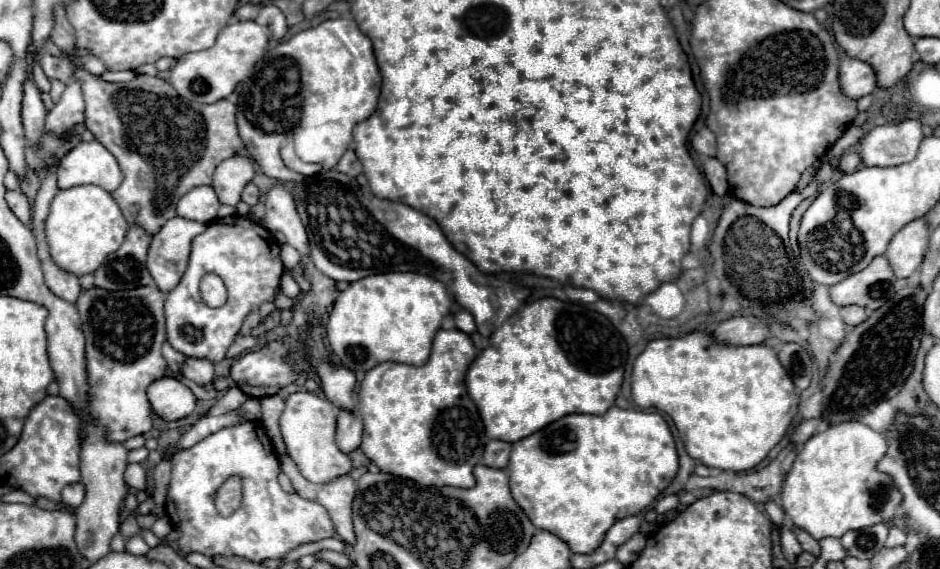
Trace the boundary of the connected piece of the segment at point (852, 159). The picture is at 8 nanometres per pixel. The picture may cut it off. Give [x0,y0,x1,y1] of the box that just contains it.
[837,153,861,173]

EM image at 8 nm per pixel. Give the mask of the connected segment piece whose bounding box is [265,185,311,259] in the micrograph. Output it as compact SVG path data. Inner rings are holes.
M275 185L269 189L267 199L265 199L265 227L275 233L283 233L285 241L295 247L303 259L311 255L309 251L309 239L307 231L297 215L293 195L289 193L287 187Z

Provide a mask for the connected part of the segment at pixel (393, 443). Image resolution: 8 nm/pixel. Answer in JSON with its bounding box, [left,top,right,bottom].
[359,329,487,487]

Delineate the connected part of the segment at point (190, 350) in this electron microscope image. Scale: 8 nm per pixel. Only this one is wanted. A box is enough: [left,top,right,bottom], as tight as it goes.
[167,219,285,363]

